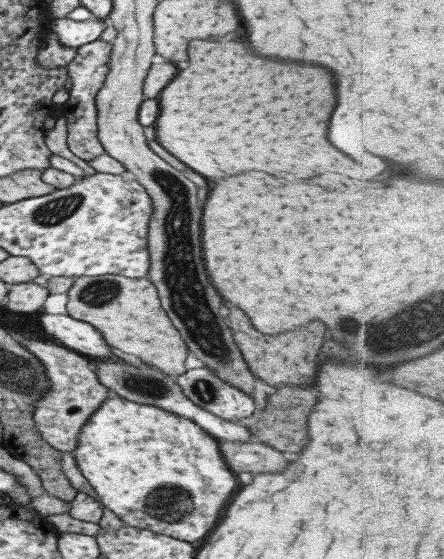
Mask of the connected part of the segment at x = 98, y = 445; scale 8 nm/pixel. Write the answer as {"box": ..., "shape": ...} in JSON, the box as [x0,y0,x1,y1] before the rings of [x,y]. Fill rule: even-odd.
{"box":[71,395,236,543],"shape":[[[118,395],[115,398],[106,397],[103,401],[80,427],[75,449],[71,452],[78,470],[94,489],[101,506],[111,510],[124,525],[132,528],[146,529],[187,543],[204,538],[216,524],[220,510],[226,508],[230,494],[236,488],[236,478],[228,470],[229,467],[224,466],[217,440],[206,436],[194,422],[178,418],[166,410],[128,402]]]}

